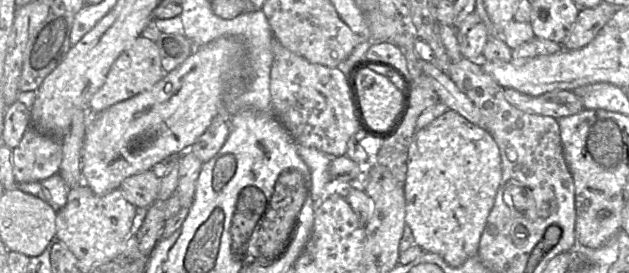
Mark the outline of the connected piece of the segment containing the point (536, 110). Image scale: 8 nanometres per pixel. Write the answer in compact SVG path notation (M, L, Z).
M507 88L505 98L524 112L550 116L557 120L584 109L581 99L571 90L552 91L535 97Z

